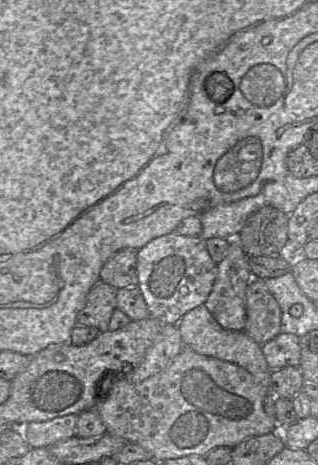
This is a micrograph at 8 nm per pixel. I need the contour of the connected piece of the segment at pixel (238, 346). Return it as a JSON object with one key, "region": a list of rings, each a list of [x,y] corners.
{"region":[[[204,304],[187,312],[177,324],[177,328],[184,346],[201,355],[231,362],[247,370],[265,388],[265,411],[274,416],[273,400],[276,396],[271,392],[270,387],[270,372],[272,370],[263,355],[261,345],[244,331],[232,331],[221,327]]]}

